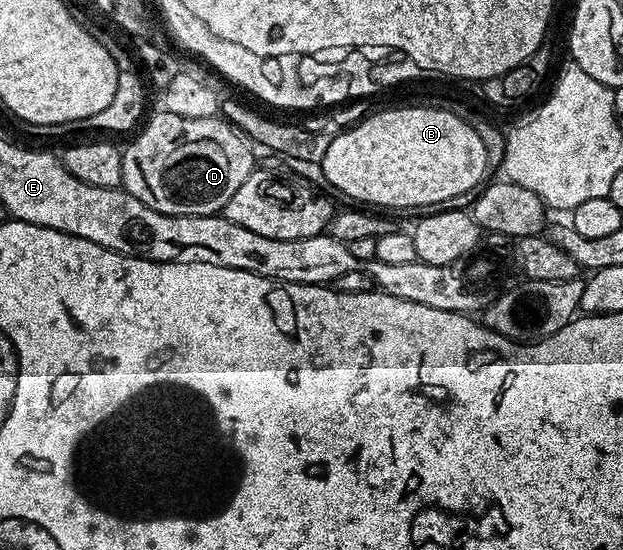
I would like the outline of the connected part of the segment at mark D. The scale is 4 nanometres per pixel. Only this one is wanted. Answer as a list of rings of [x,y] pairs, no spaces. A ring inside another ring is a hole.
[[[162,111],[156,113],[151,122],[148,120],[134,134],[135,142],[122,150],[122,188],[141,199],[145,207],[165,215],[222,214],[225,203],[233,199],[237,187],[257,167],[244,134],[219,115],[189,119]]]

